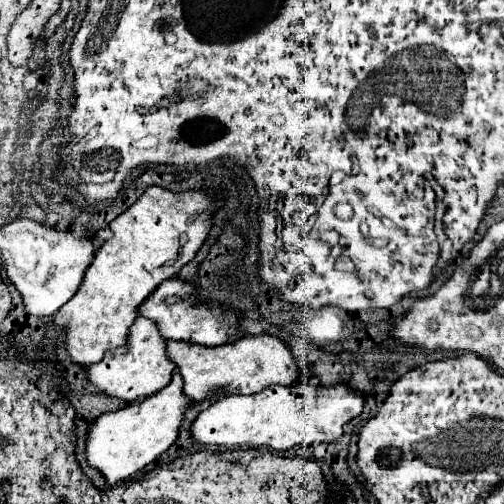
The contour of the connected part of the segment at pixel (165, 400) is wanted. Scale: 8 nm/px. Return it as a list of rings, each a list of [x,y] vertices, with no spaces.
[[[175,369],[171,383],[159,393],[145,397],[135,405],[127,405],[125,409],[105,413],[99,419],[95,419],[87,439],[89,463],[105,475],[109,485],[115,485],[117,481],[133,475],[135,471],[155,461],[163,451],[167,451],[175,443],[179,427],[183,423],[183,413],[191,405],[195,405],[195,401],[189,401],[189,397],[185,397],[181,373],[177,373]]]

